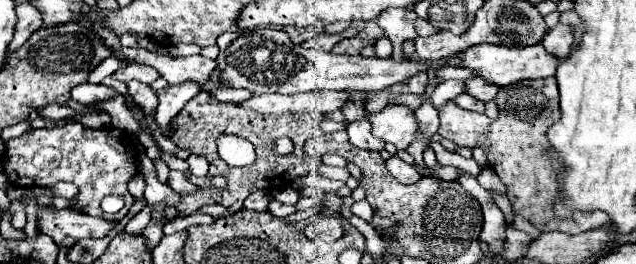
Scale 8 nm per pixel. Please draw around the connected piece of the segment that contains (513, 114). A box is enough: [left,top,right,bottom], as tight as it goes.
[439,77,610,235]

